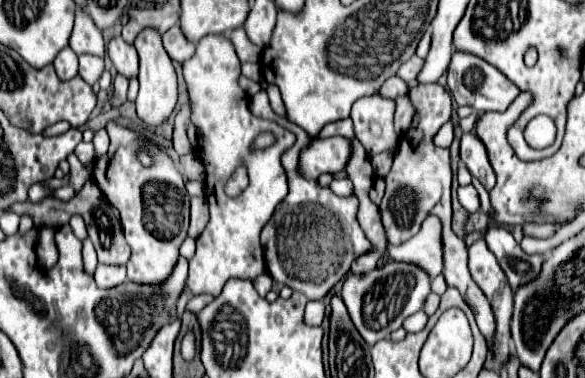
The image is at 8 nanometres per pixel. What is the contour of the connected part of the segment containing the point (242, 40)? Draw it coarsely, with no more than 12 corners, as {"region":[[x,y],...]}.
{"region":[[235,28],[229,40],[241,62],[259,62],[261,48],[243,28]]}

